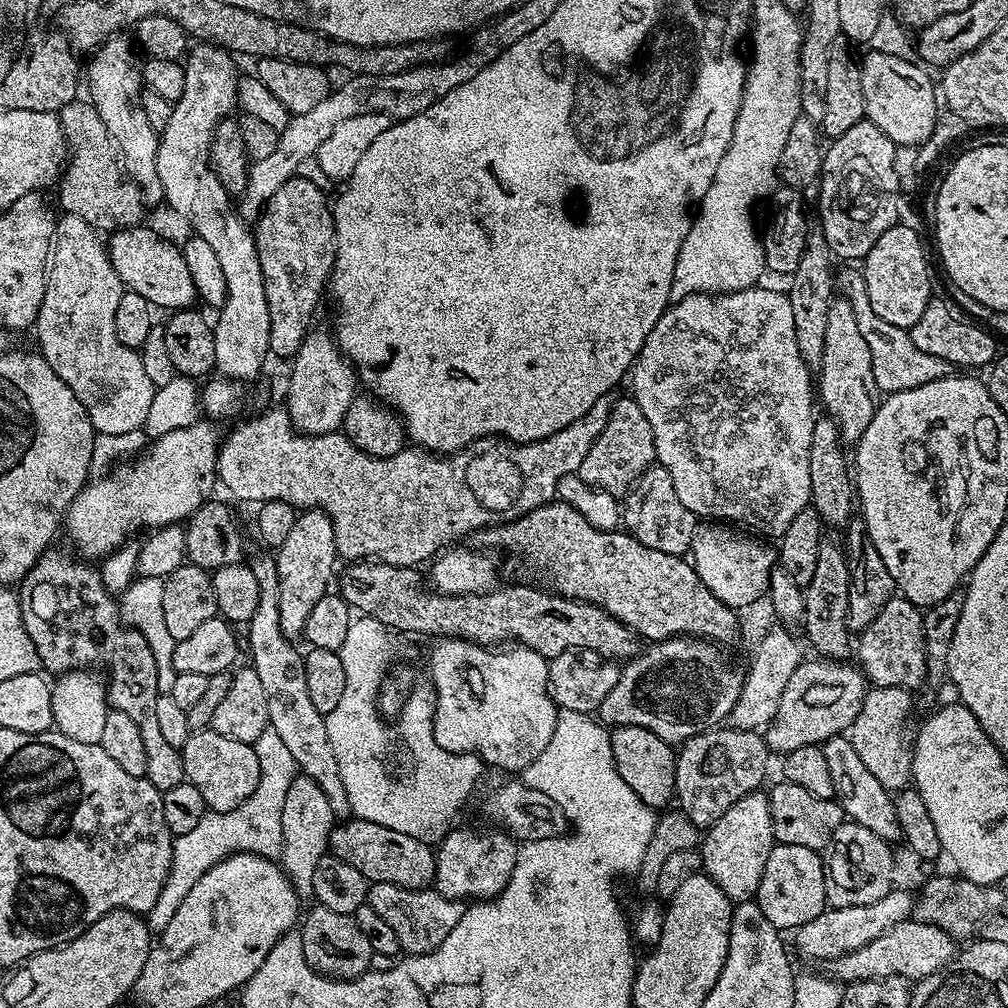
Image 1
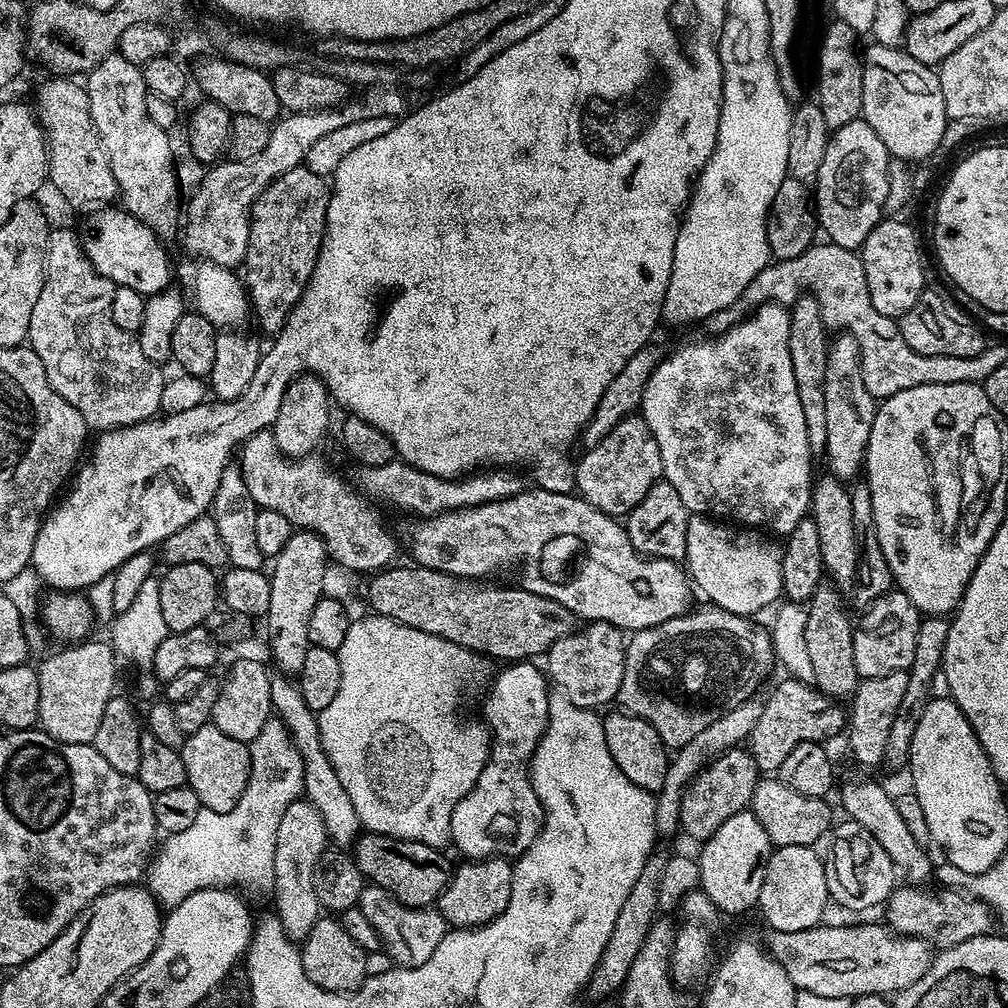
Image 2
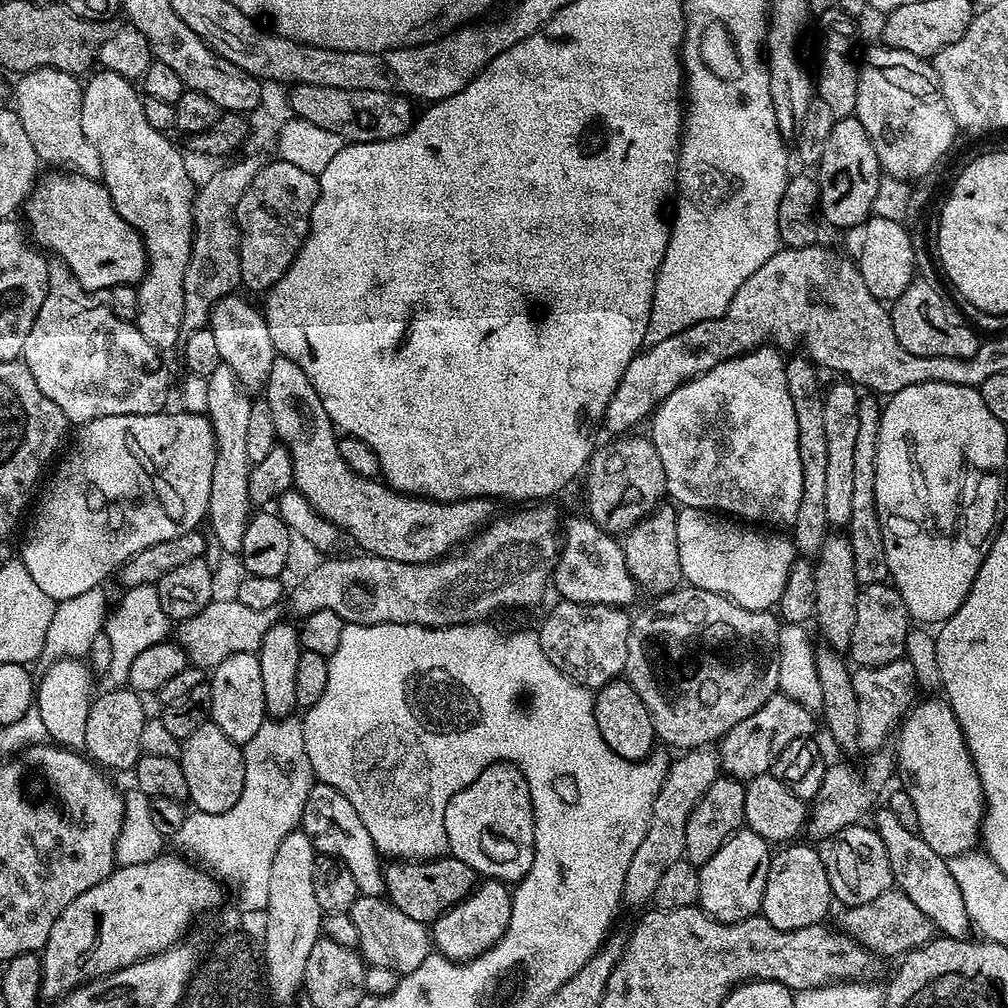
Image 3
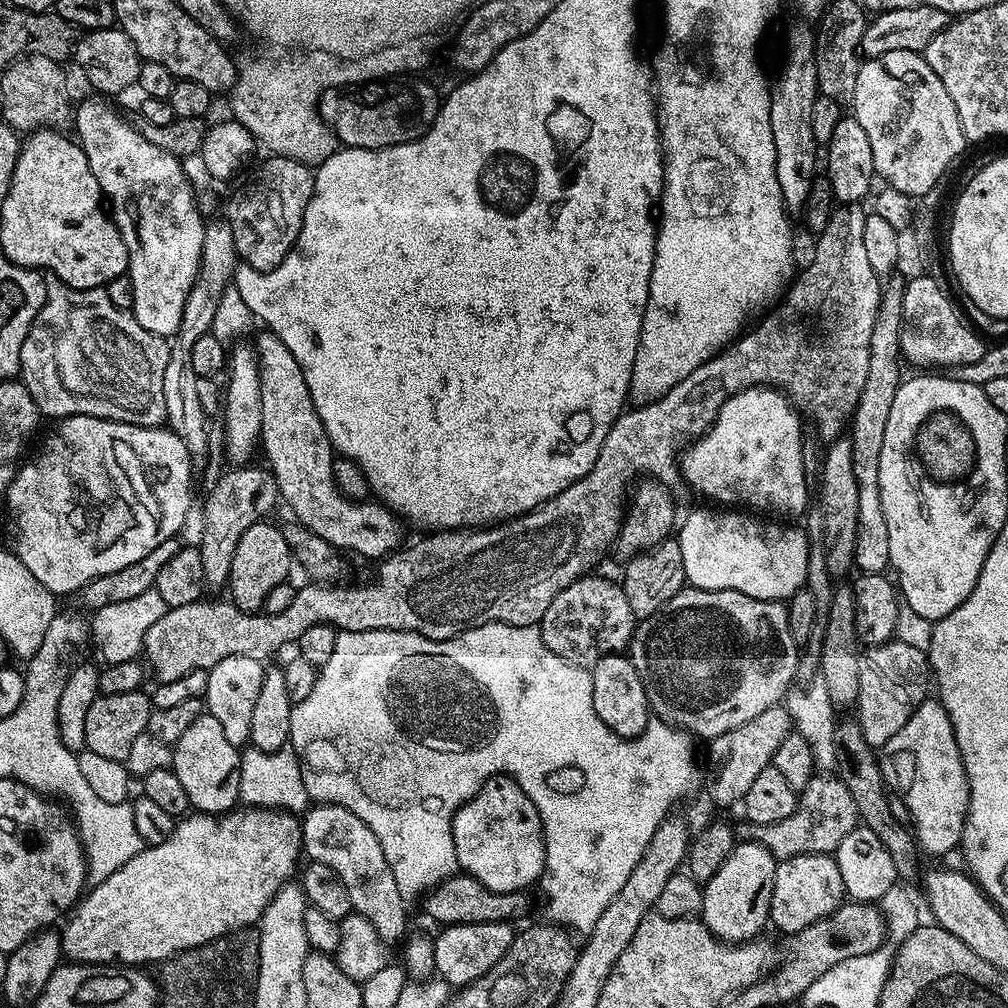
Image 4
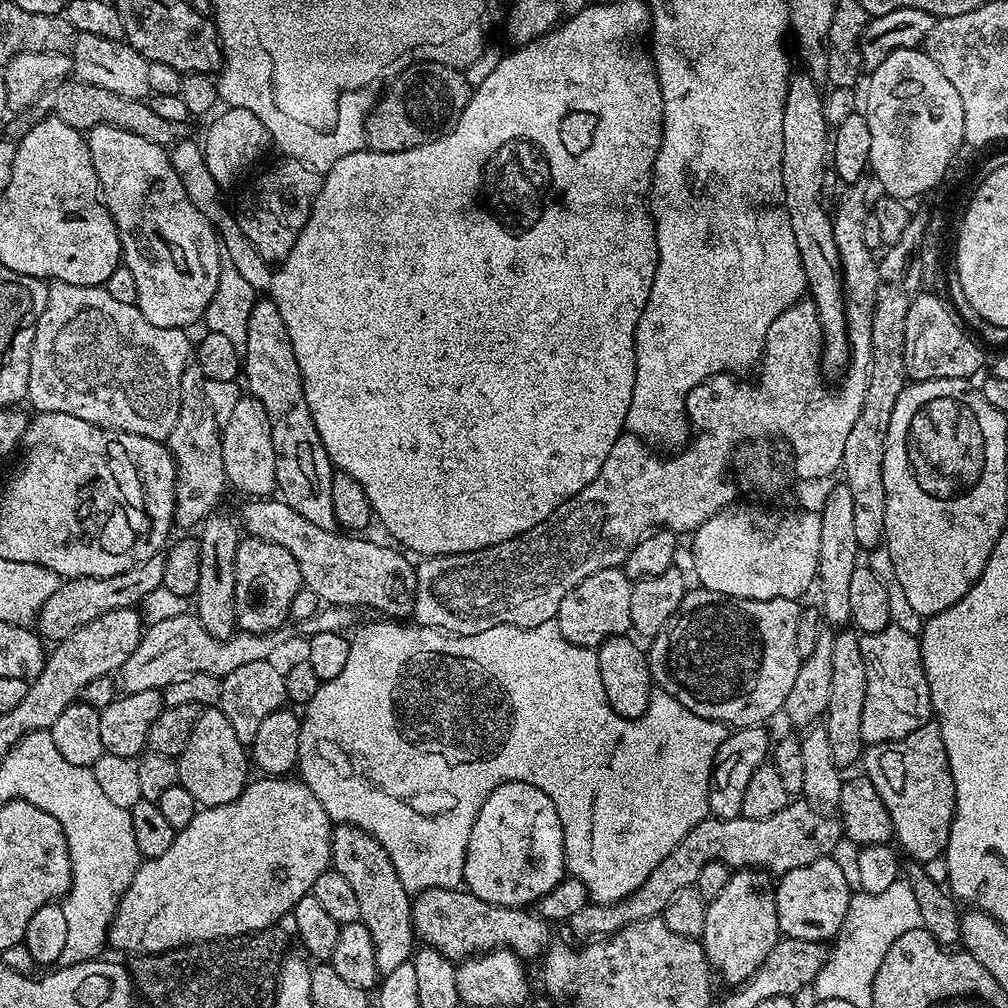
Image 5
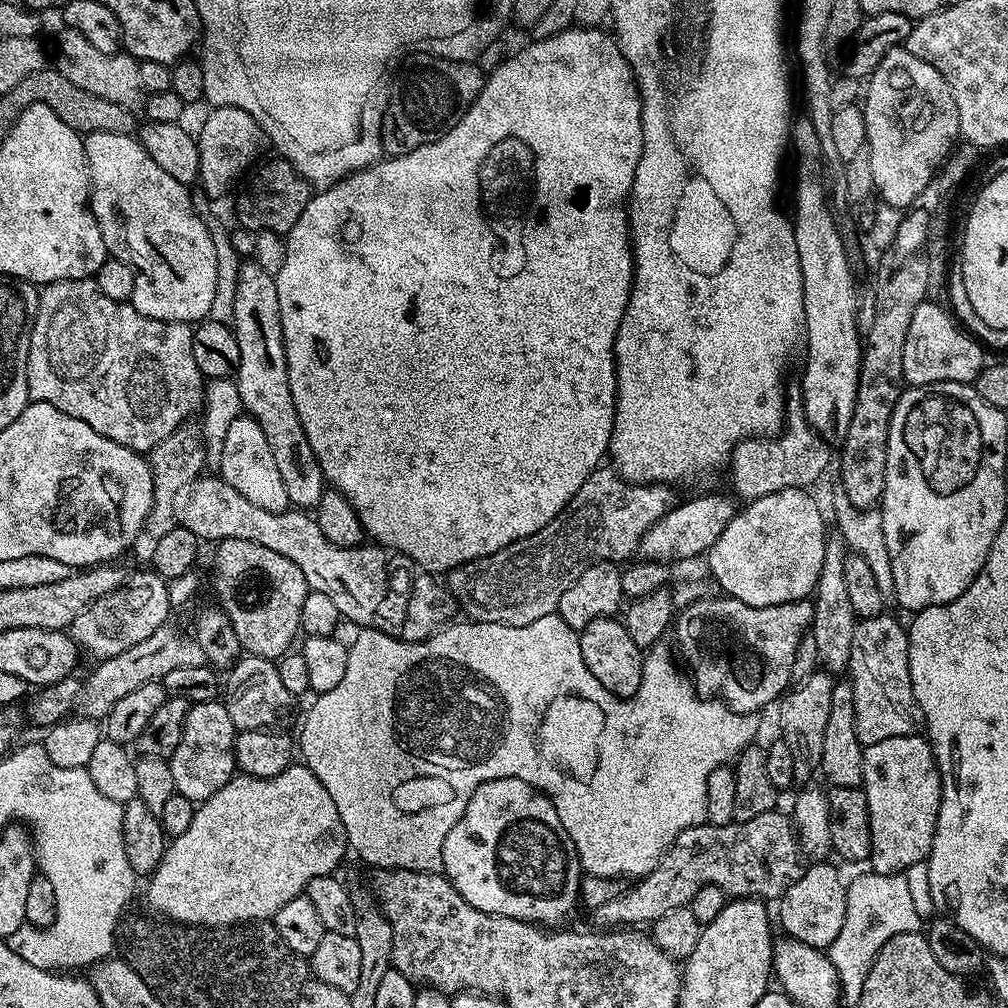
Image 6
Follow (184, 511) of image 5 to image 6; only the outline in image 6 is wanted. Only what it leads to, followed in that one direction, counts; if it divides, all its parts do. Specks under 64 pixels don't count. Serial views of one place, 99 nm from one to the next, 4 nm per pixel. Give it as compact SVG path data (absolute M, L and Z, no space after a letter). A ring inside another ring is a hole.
M185 422L180 425L170 438L162 438L158 446L154 446L146 453L146 459L152 468L154 494L152 495L152 509L144 523L144 532L153 541L162 538L162 534L174 530L178 526L178 505L185 495L186 489L192 481L205 471L208 455L204 449L204 434L201 425L196 422Z

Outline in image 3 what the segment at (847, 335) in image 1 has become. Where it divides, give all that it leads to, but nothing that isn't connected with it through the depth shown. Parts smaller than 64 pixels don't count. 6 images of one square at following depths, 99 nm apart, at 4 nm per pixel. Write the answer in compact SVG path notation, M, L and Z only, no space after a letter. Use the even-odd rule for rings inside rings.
M840 382L844 384L827 385L824 392L824 409L826 410L826 450L830 455L826 457L826 518L829 525L840 526L847 525L852 510L852 501L854 495L854 445L858 439L858 402L861 393L857 385L851 382Z

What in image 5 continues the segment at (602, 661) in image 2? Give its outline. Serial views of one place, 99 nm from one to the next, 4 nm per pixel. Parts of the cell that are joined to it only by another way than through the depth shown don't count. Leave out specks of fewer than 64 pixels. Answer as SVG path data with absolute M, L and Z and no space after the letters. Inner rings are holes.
M623 567L598 570L598 574L590 574L590 578L578 582L578 586L574 586L574 590L570 590L564 595L556 611L554 623L557 630L560 631L561 638L571 644L579 644L581 648L591 649L609 636L625 635L630 628L628 607L630 606L632 585L633 581L629 580L626 573L624 573Z

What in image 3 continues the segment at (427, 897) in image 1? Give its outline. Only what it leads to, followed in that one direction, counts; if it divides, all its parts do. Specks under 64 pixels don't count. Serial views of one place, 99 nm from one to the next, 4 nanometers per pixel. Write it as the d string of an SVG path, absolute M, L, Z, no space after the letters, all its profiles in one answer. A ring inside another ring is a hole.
M357 895L354 906L347 914L358 932L358 952L365 965L407 974L418 970L418 966L422 966L422 962L430 955L429 925L402 914L384 896Z

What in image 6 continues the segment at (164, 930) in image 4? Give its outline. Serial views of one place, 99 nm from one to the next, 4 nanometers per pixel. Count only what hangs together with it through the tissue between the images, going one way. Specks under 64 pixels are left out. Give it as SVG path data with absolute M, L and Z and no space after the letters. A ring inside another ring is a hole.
M293 762L282 774L274 778L254 778L237 774L232 777L218 794L214 794L208 800L203 801L195 809L193 821L190 827L181 836L175 837L169 843L168 849L164 851L164 857L156 871L152 873L148 884L148 904L153 908L153 913L167 918L177 924L186 924L189 926L207 926L210 928L223 928L225 926L239 926L249 922L264 922L269 918L275 917L276 911L290 898L301 895L307 889L308 883L316 876L331 876L337 871L336 867L340 864L344 852L349 851L348 835L342 824L342 818L338 816L338 806L334 806L334 798L326 794L326 786L318 782L318 778L309 770L308 765L303 762Z

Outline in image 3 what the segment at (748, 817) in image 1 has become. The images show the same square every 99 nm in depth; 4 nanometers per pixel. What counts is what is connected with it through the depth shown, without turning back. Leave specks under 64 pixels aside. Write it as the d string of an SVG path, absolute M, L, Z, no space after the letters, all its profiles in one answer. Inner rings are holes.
M747 830L733 832L732 837L706 863L699 865L699 907L707 916L723 924L737 924L761 911L766 878L773 853L768 841Z

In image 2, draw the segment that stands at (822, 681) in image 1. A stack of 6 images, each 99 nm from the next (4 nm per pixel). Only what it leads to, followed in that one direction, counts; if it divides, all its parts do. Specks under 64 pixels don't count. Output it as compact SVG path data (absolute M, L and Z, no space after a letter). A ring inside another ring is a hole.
M784 678L772 697L764 700L762 718L754 722L746 747L751 752L757 769L764 774L779 773L782 762L798 742L827 741L827 736L836 736L845 731L846 712L839 703L833 702L823 692L816 691L811 683Z

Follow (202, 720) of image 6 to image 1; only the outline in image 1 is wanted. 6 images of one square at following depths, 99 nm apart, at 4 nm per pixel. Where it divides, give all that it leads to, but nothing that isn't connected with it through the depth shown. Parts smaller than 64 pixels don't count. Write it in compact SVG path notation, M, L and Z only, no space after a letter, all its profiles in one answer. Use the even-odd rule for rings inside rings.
M196 730L179 751L184 763L184 779L202 794L205 809L213 812L234 810L258 786L259 762L253 745L211 730Z

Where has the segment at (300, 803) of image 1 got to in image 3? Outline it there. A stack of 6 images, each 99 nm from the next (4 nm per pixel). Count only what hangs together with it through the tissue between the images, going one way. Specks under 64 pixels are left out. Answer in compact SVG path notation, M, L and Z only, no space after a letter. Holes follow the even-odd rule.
M297 828L291 831L278 846L272 868L270 868L270 879L268 883L268 902L265 907L267 914L267 926L262 937L264 943L264 956L262 952L262 962L264 965L264 980L270 984L270 992L276 996L280 1004L288 1004L292 998L301 991L304 983L306 970L306 959L310 956L311 947L314 942L320 939L322 932L320 926L324 913L318 905L318 900L314 897L314 866L316 865L317 851L313 846L312 840Z

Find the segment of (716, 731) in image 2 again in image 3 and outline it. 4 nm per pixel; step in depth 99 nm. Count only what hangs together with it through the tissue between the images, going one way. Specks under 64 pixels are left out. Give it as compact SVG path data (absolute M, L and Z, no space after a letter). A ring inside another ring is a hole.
M711 747L694 748L685 751L677 760L668 765L668 773L658 790L658 798L654 798L654 806L650 814L650 822L646 830L646 838L634 850L634 858L630 858L630 870L626 872L623 903L644 904L655 897L658 881L666 874L669 866L674 866L684 856L686 846L686 822L694 810L694 806L706 794L706 790L718 779L721 771L720 757Z

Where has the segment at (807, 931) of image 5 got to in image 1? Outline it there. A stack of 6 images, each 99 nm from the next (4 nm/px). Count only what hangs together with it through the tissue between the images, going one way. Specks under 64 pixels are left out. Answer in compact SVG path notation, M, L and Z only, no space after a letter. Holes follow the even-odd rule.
M773 843L770 858L766 858L766 870L762 870L762 882L758 886L754 900L760 904L762 913L779 930L795 930L806 922L818 918L820 912L825 911L828 904L828 891L824 881L826 860L815 848L806 846L790 846L789 844Z

